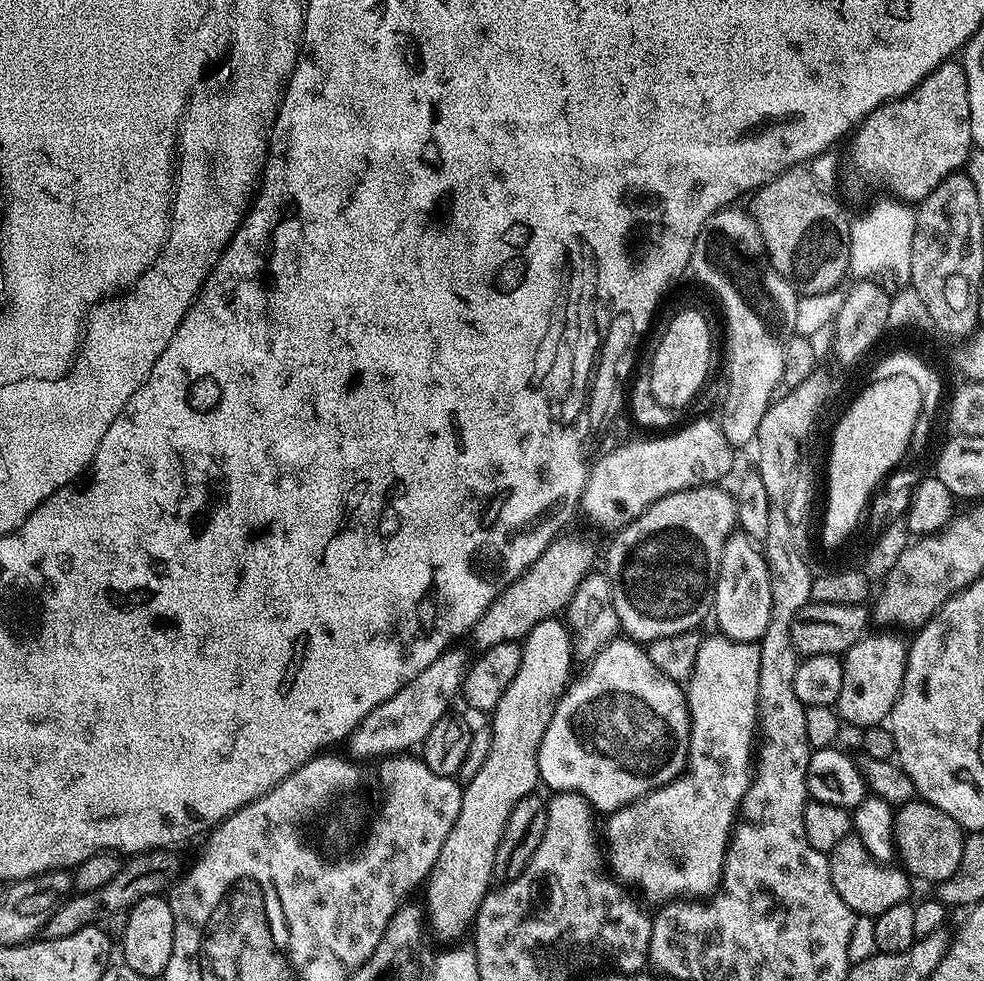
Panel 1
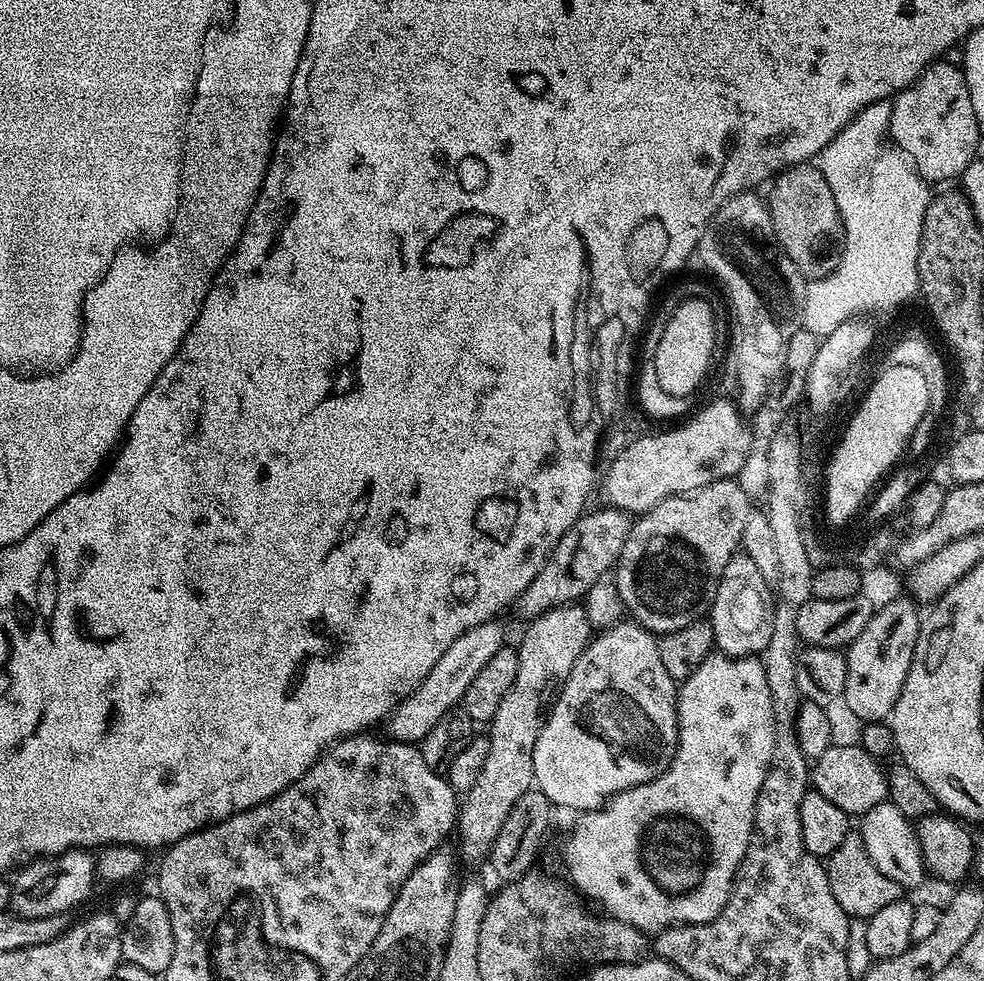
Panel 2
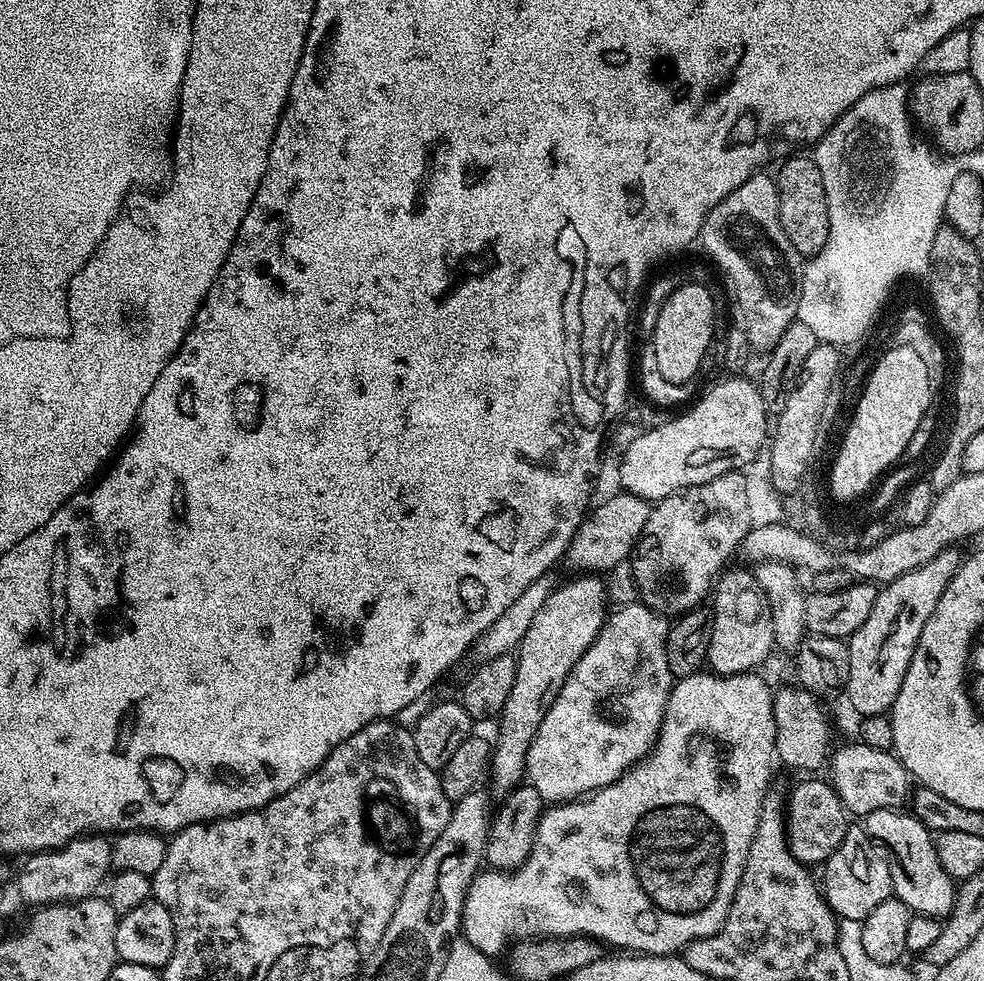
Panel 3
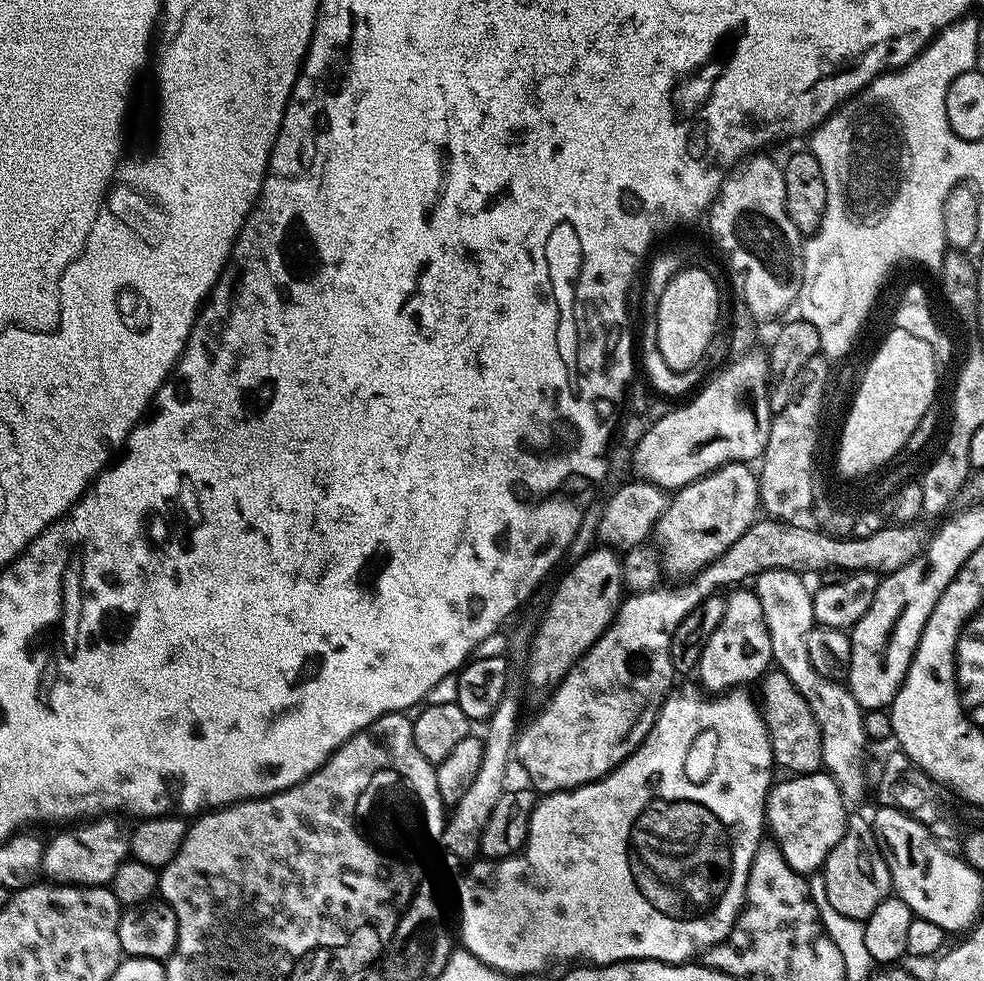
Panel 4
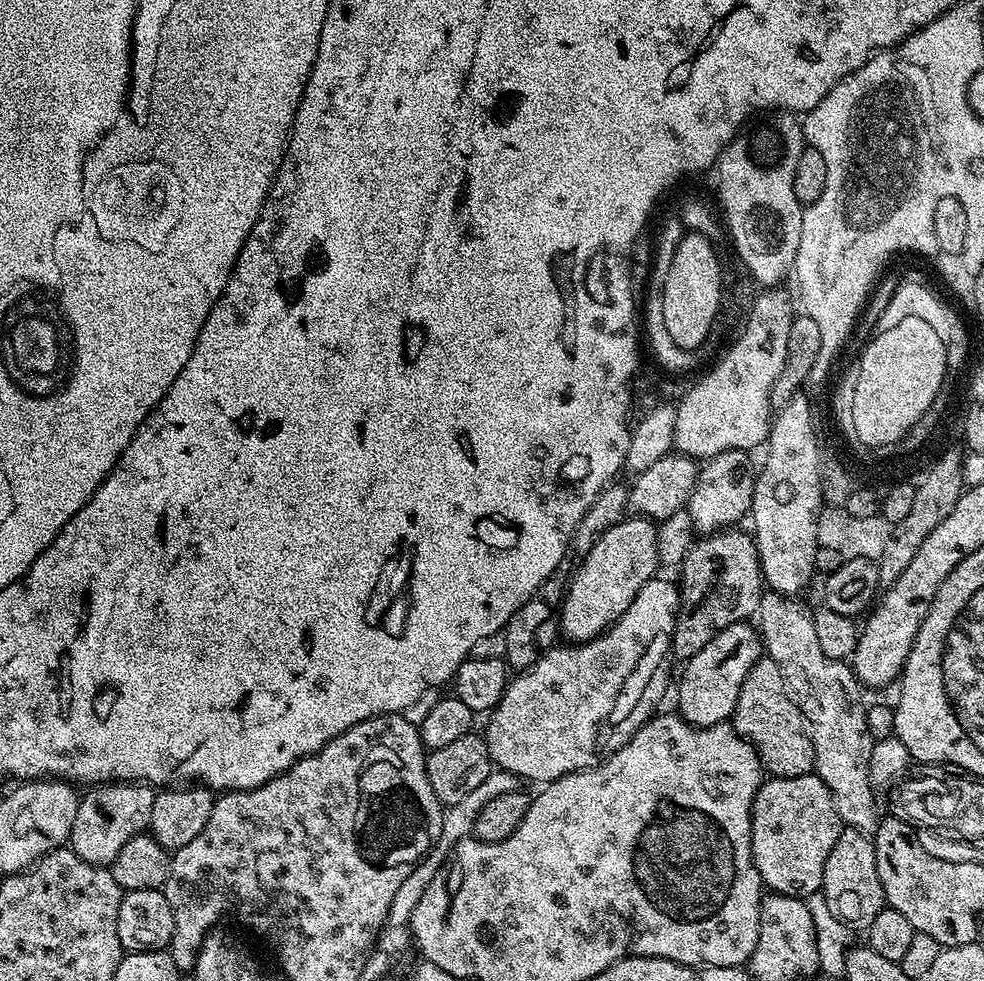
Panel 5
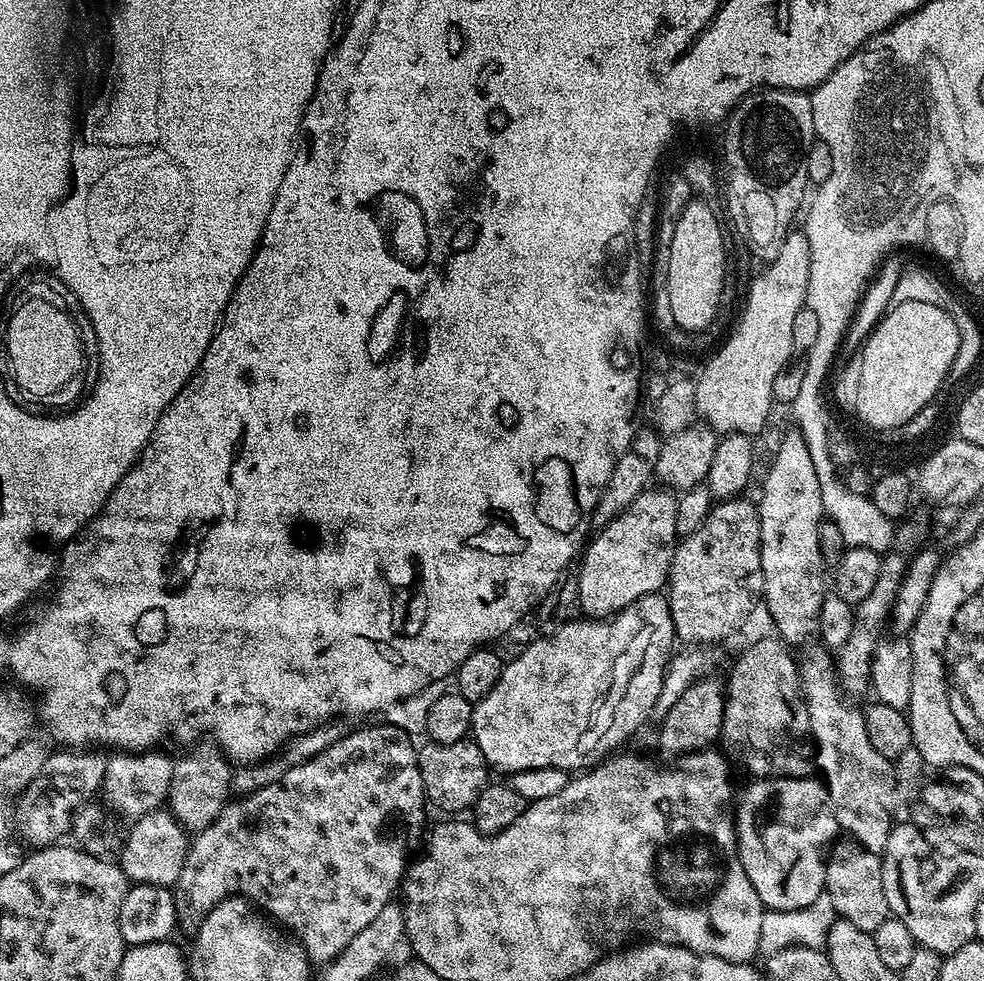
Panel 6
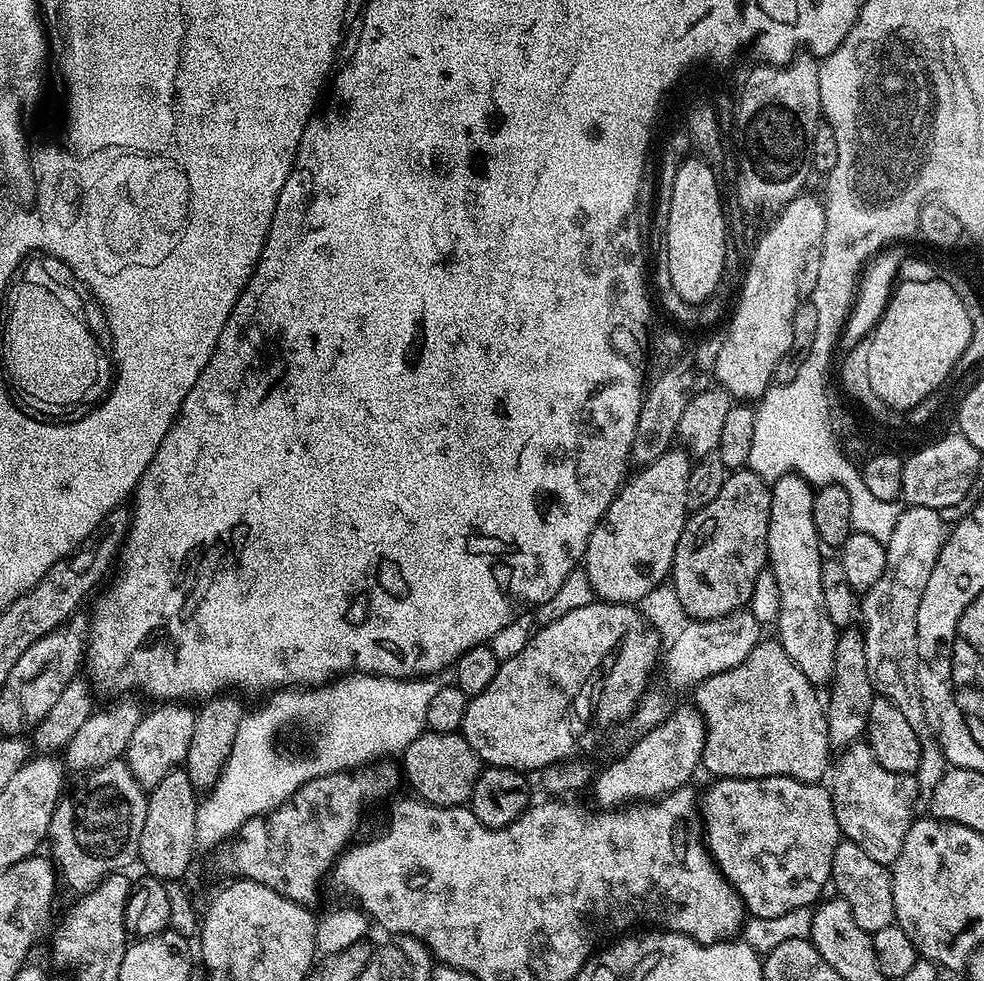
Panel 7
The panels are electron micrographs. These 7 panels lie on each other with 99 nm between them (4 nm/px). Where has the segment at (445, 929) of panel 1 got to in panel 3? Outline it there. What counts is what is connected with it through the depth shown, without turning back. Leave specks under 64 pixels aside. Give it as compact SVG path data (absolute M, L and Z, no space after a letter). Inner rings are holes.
M580 574L575 577L569 584L563 583L556 587L550 594L546 602L542 605L535 615L534 620L530 623L530 628L526 631L525 637L522 638L518 655L516 656L516 677L514 678L514 690L510 690L510 698L506 698L506 706L498 717L500 723L500 733L494 736L494 747L492 749L492 763L490 765L490 784L500 791L500 794L507 794L517 787L525 779L526 769L528 766L528 752L532 748L534 738L566 678L572 672L573 666L586 654L586 650L593 642L596 641L596 635L600 632L600 627L606 622L606 611L604 607L609 607L610 597L605 581L596 574Z

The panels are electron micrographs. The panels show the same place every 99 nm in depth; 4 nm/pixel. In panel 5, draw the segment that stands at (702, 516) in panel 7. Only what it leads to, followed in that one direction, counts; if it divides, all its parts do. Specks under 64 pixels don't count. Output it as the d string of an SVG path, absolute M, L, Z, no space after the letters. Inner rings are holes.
M725 530L697 539L682 565L684 584L679 585L680 611L672 635L671 655L687 662L726 626L755 617L760 610L760 597L766 585L760 570L760 555L755 539L747 531Z

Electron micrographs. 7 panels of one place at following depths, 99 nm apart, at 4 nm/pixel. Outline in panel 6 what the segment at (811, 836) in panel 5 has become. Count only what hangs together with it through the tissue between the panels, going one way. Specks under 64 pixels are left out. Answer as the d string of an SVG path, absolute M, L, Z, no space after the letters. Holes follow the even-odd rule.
M777 776L775 778L756 778L744 788L744 793L739 793L734 804L734 819L736 821L736 853L742 862L742 870L746 872L746 878L750 880L750 886L754 886L754 894L764 904L765 909L774 912L785 912L786 910L802 910L802 906L810 906L814 898L825 895L824 879L826 878L826 857L838 836L838 825L836 815L832 809L832 799L827 788L819 779L805 778L803 776Z

